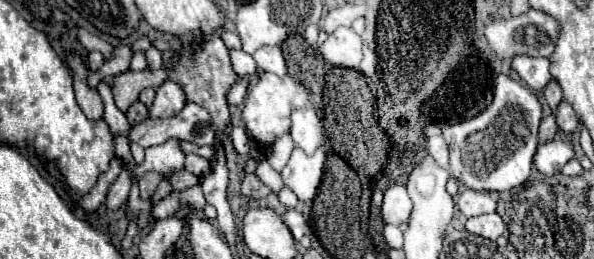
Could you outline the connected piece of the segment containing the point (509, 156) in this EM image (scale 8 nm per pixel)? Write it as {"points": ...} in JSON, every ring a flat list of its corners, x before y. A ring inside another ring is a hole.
{"points":[[513,72,497,74,491,106,471,120,445,126,443,136,451,152,451,174,469,190,511,190,521,186,533,166,537,152,537,128,543,118,539,96]]}

